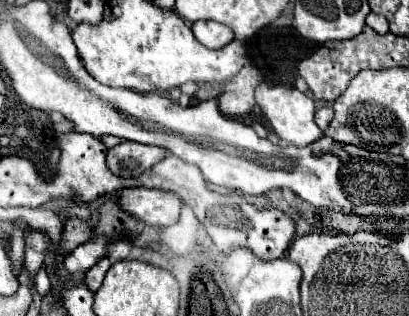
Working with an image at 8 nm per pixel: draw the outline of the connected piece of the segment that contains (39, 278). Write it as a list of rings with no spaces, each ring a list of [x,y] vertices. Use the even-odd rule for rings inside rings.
[[[39,267],[39,271],[35,273],[33,281],[35,281],[35,287],[37,287],[39,295],[41,295],[41,297],[45,297],[45,295],[49,293],[49,287],[51,287],[51,283],[49,283],[49,277],[47,277],[47,271],[45,271],[45,267]]]

